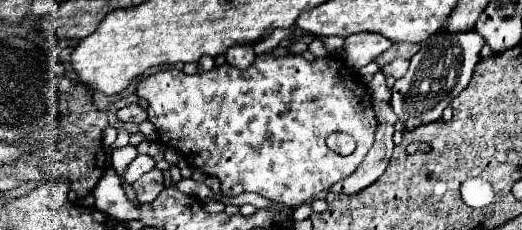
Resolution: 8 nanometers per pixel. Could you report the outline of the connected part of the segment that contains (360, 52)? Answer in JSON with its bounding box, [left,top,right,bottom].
[342,32,390,70]

